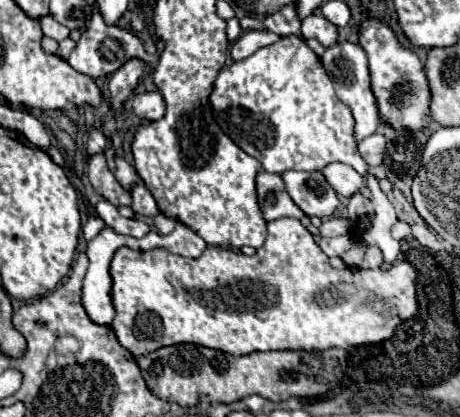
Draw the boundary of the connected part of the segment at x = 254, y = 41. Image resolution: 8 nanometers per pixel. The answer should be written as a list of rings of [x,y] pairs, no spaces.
[[[250,30],[250,32],[244,32],[230,48],[230,58],[232,62],[240,62],[244,58],[248,58],[250,54],[254,54],[258,48],[264,48],[264,46],[270,46],[274,44],[276,40],[280,40],[280,36],[268,32],[268,30]]]

